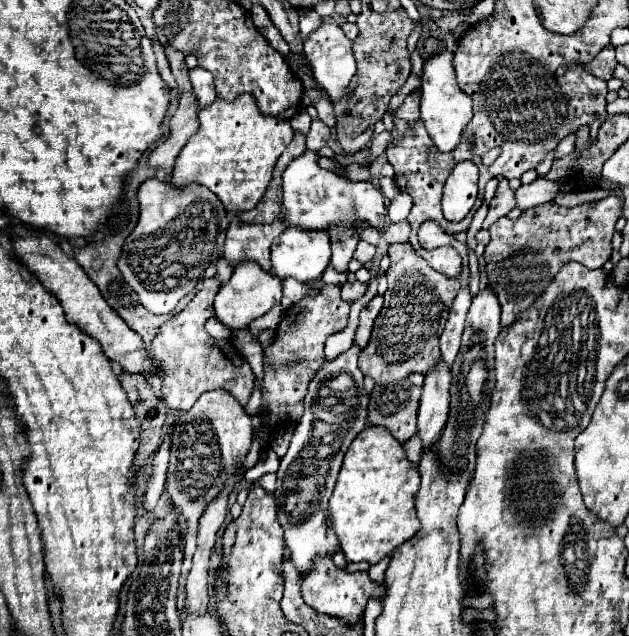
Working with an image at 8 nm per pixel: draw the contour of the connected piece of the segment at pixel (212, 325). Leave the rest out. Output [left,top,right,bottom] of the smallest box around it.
[207,318,231,340]

